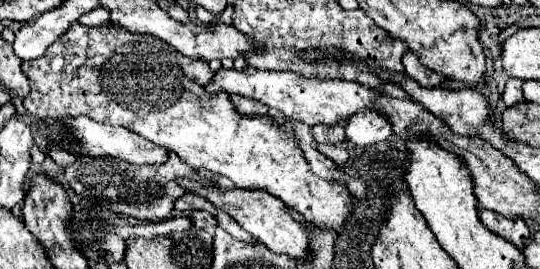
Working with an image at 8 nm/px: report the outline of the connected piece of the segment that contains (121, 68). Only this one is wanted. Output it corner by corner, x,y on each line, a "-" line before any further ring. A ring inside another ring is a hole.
78,21
68,27
68,31
46,51
44,57
23,61
22,69
30,81
30,93
24,97
22,105
30,117
64,119
86,115
98,123
126,127
160,147
174,151
192,169
208,169
212,173
224,175
242,189
264,189
278,197
290,209
298,211
306,223
320,229
344,235
346,221
352,215
354,199
348,187
340,181
326,181
310,171
310,165
300,149
298,141
280,131
274,119
268,115
246,117
236,111
228,93
218,93
212,97
206,85
212,81
212,71
204,61
192,61
184,57
164,41
154,35
130,33
122,25
100,25
86,27

